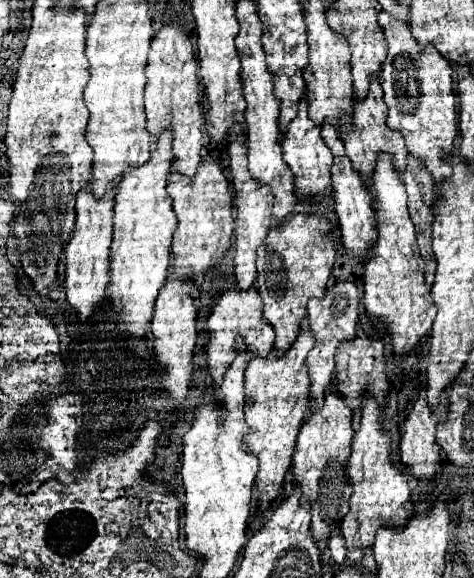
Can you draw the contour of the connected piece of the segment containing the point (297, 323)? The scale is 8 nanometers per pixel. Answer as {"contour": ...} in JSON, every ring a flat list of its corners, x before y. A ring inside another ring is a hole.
{"contour":[[295,214,289,216,281,228,271,230,271,234,265,240,265,246,257,250,257,290,263,298,263,320,267,320,275,328,275,350,281,354,291,348,291,344,297,340,299,330,305,326,307,318,307,302,309,298,321,298,325,296,325,288,333,270,335,262,335,246,331,242,329,234,331,224,327,224,325,218,321,216,307,216,307,214]]}

